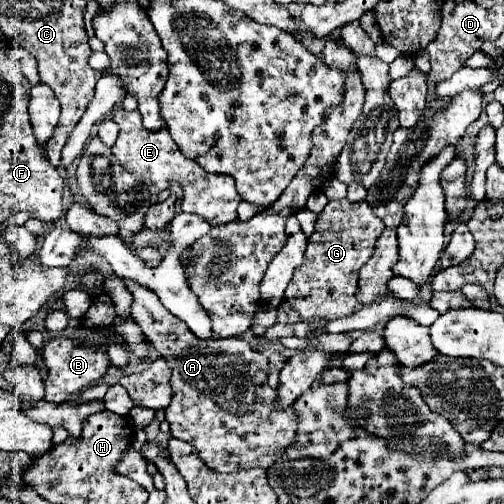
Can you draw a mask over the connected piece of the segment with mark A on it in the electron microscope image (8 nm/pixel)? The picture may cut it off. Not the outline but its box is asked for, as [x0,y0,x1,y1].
[123,279,299,473]

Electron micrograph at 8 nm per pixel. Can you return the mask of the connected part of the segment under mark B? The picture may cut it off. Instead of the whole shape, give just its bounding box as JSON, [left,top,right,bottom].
[43,337,109,403]

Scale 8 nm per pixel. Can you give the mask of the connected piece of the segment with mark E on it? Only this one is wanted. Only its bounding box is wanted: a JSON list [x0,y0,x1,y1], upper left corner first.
[111,107,241,225]

